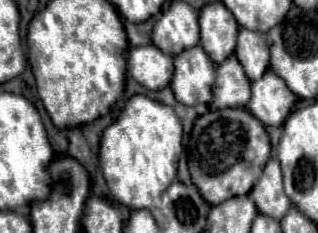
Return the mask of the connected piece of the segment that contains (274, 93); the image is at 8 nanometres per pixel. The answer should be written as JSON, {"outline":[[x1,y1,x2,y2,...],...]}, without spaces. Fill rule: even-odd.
{"outline":[[270,69,264,73,262,79,252,81,252,99,248,103,248,109,264,125,284,125,294,109,294,103,296,95,290,93,290,89,286,89,286,83]]}

